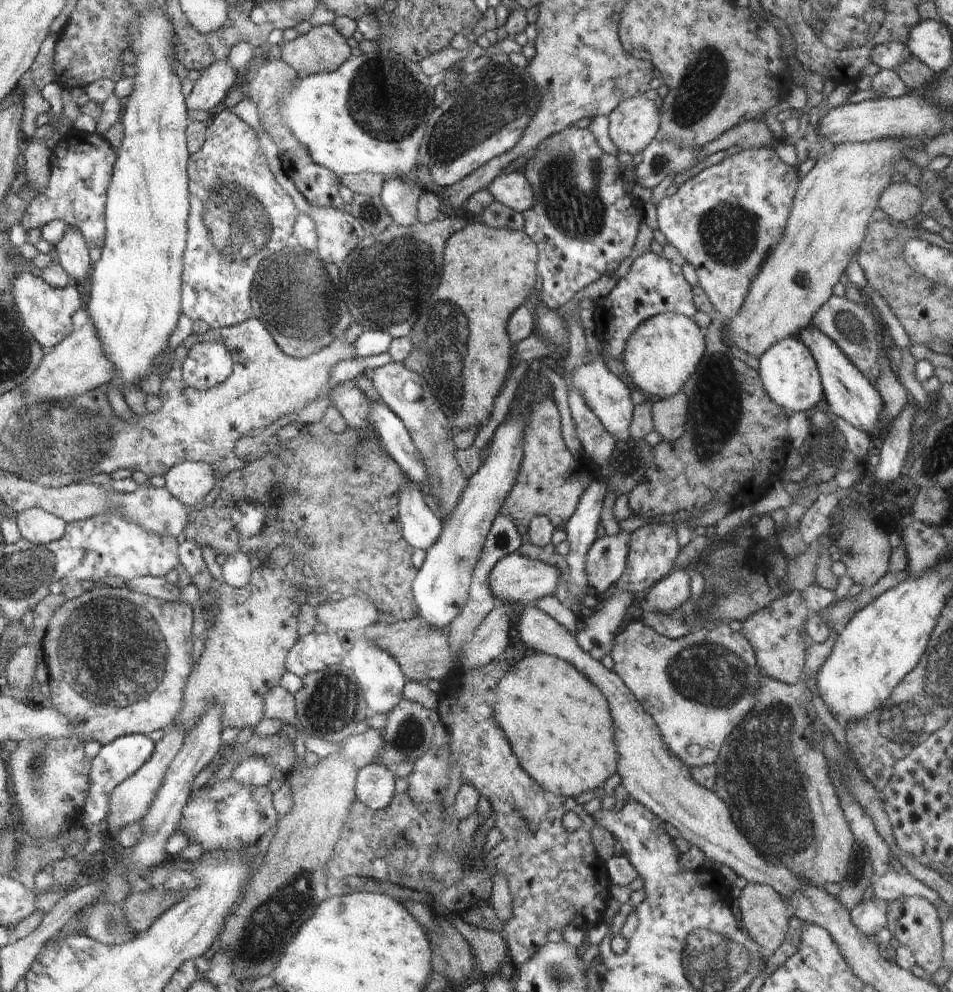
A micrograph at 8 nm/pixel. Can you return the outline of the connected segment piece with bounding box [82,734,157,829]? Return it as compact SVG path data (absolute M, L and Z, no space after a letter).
M136 734L124 735L116 738L116 741L102 745L102 748L98 750L98 755L91 760L91 786L89 787L86 806L82 810L83 827L89 829L106 820L110 813L111 795L115 792L115 789L146 764L152 757L156 746L157 744L148 735Z

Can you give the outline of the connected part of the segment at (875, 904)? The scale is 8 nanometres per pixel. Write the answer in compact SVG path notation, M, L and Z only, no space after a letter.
M874 898L870 901L860 902L850 910L849 918L863 936L874 940L878 931L883 927L886 928L888 904Z

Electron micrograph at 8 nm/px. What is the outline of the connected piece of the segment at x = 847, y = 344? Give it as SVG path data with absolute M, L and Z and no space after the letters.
M833 295L818 310L810 326L824 334L849 359L849 362L875 386L876 378L880 375L878 369L878 326L872 315L872 307L862 307L854 304L848 298Z

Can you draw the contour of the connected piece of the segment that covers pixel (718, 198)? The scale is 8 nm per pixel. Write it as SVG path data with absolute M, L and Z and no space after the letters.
M749 148L702 170L679 186L676 194L666 196L656 206L658 231L694 266L699 288L722 319L730 320L737 314L768 252L780 241L799 186L797 172L796 168L781 162L772 149Z

